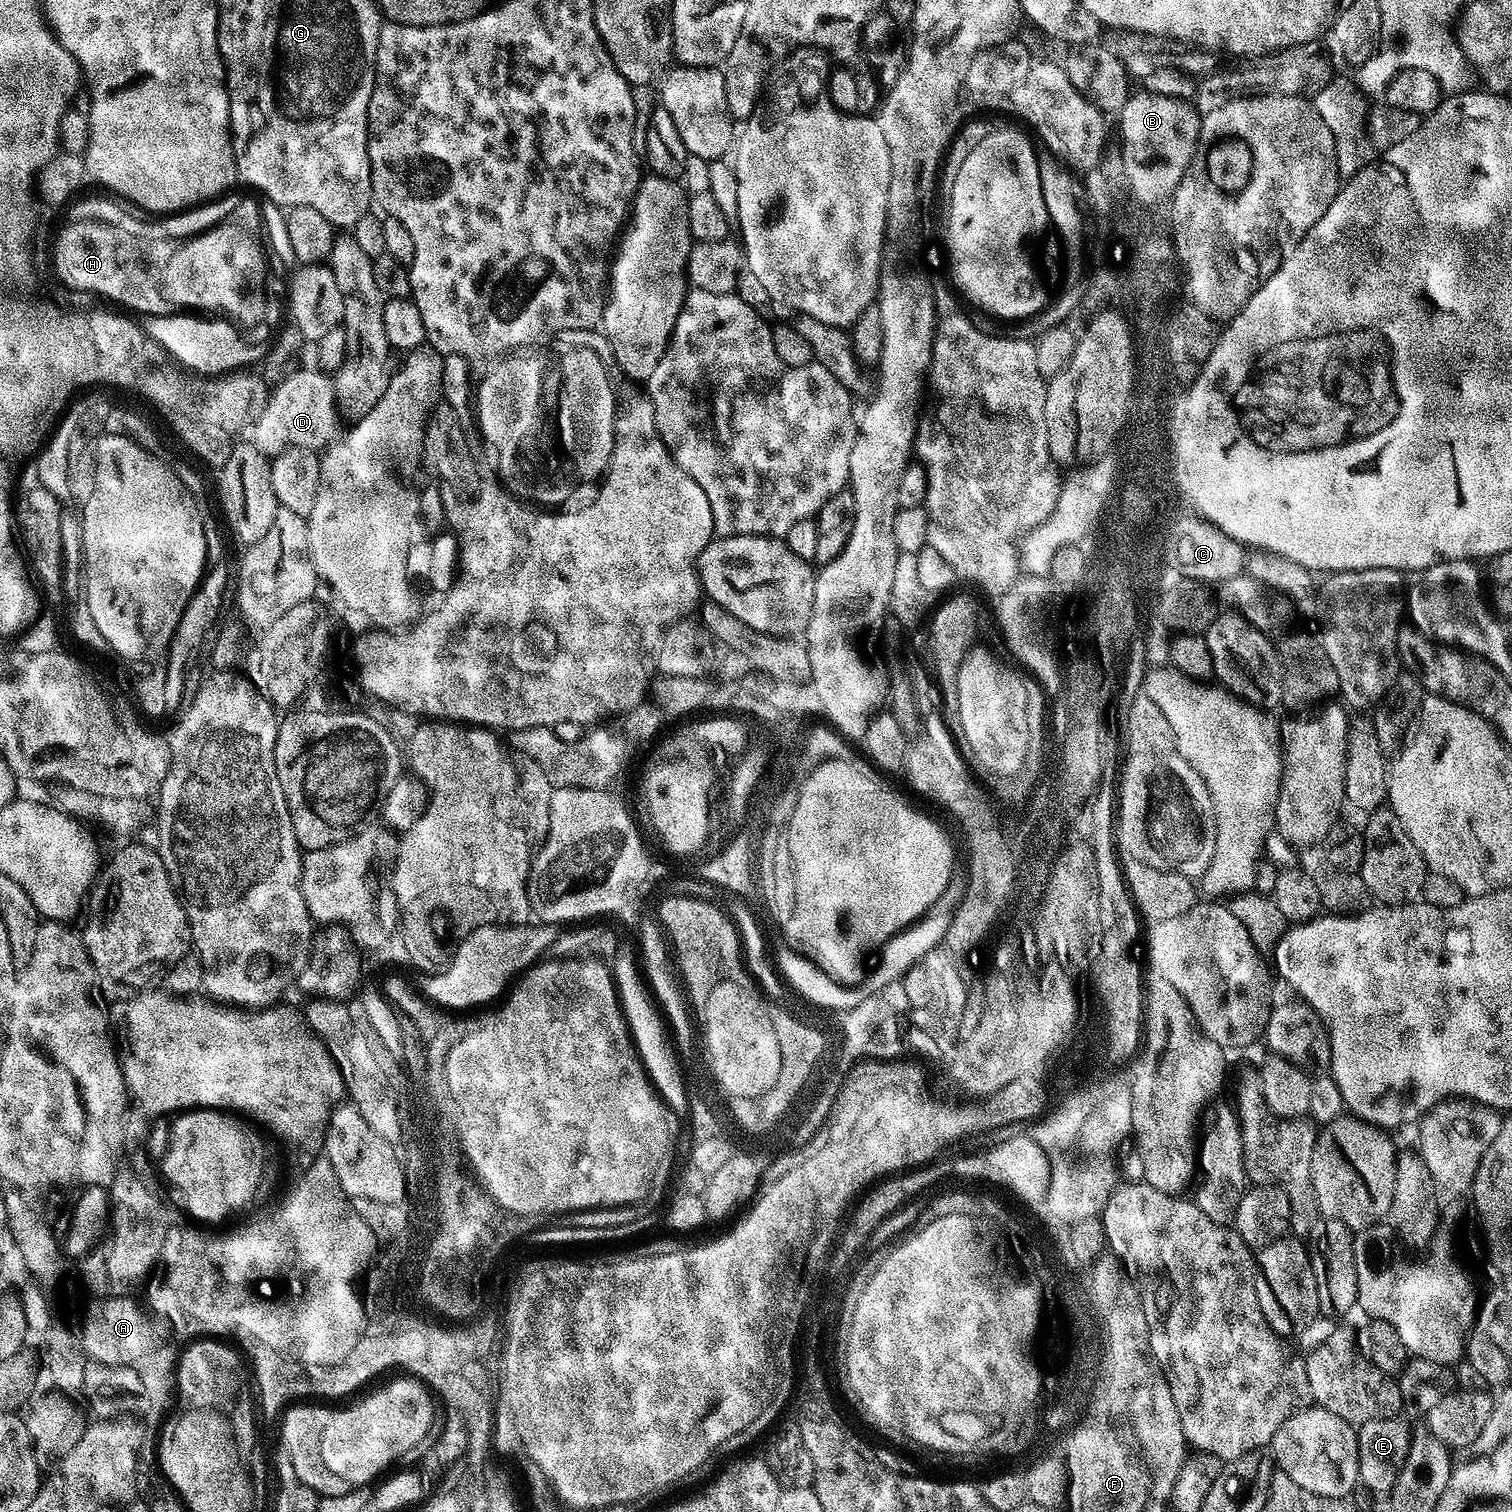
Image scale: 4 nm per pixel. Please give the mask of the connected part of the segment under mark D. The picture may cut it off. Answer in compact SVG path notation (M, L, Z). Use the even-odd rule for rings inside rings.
M301 370L271 389L266 406L250 429L250 442L266 457L282 454L287 448L327 449L333 443L338 409L334 403L334 384L319 370Z

